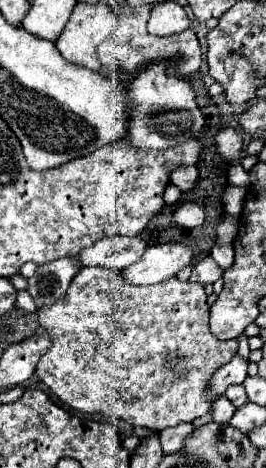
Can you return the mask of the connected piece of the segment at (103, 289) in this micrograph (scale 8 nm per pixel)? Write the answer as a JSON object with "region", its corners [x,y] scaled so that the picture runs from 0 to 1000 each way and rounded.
{"region":[[[301,573],[301,581],[278,590],[278,598],[263,603],[256,624],[211,641],[188,654],[165,654],[143,662],[143,684],[150,697],[188,714],[188,744],[173,748],[173,756],[150,765],[143,782],[135,782],[135,799],[143,808],[256,868],[301,876],[301,880],[331,880],[331,885],[391,885],[414,893],[459,893],[496,910],[534,910],[534,915],[564,915],[579,923],[602,923],[609,915],[632,910],[669,910],[684,902],[722,902],[729,893],[774,885],[789,876],[789,859],[805,855],[805,842],[789,842],[782,833],[782,812],[797,808],[797,799],[842,782],[850,774],[865,774],[865,765],[895,752],[895,726],[820,726],[789,714],[782,701],[782,662],[789,654],[774,650],[774,624],[767,624],[767,607],[737,607],[737,603],[677,603],[669,594],[632,594],[602,607],[579,611],[489,611],[474,603],[459,603],[451,585],[429,577],[398,577],[398,573]]]}

